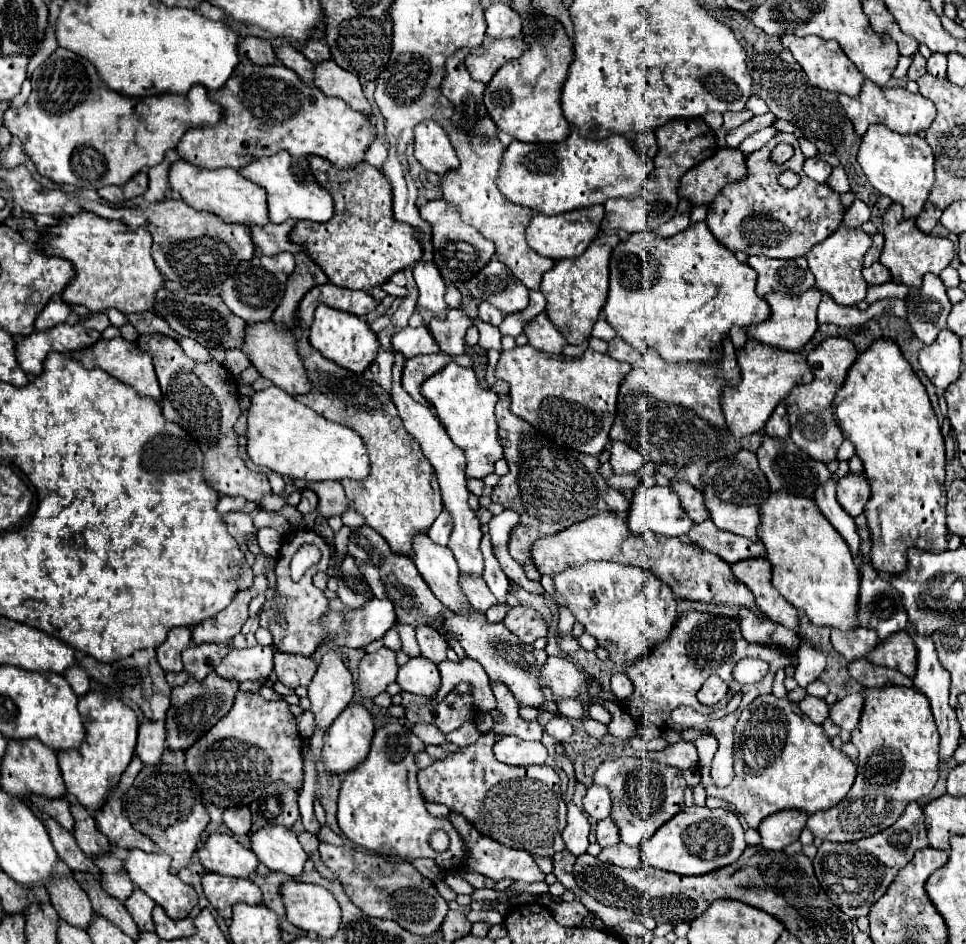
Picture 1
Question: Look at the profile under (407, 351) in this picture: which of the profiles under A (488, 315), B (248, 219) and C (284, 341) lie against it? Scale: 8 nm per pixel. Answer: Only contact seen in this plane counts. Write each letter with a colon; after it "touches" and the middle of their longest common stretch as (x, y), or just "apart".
A: apart
B: apart
C: apart

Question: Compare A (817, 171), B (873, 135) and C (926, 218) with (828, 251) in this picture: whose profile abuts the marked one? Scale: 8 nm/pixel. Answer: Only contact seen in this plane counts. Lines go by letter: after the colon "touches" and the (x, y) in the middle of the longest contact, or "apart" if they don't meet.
A: apart
B: apart
C: apart

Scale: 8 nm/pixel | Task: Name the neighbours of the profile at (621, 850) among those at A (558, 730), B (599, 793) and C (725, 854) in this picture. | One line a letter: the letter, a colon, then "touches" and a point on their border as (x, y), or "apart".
A: apart
B: apart
C: touches (640, 854)

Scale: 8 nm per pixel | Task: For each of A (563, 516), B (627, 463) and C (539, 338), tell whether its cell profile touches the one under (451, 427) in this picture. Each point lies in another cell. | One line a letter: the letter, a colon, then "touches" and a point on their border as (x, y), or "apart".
A: touches (497, 427)
B: apart
C: apart

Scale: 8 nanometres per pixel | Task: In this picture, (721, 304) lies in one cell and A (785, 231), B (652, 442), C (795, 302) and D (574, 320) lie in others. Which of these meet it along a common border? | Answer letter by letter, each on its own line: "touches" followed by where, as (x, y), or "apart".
A: touches (717, 239)
B: touches (689, 361)
C: touches (767, 318)
D: touches (608, 279)

